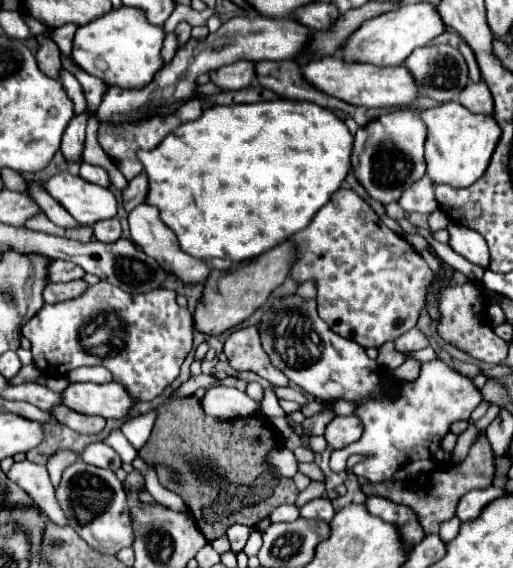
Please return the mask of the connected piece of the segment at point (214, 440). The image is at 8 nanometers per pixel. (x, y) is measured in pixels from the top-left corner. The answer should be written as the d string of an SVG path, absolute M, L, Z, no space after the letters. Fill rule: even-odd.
M188 395L174 397L170 403L156 409L152 435L138 455L156 469L164 489L170 489L184 499L202 535L208 541L214 541L226 535L234 523L254 527L278 505L296 501L298 489L288 477L274 479L270 491L266 489L266 493L248 501L248 489L256 487L258 479L262 479L260 485L264 485L264 447L282 447L266 415L254 413L250 417L220 421L218 417L204 413L198 397Z

